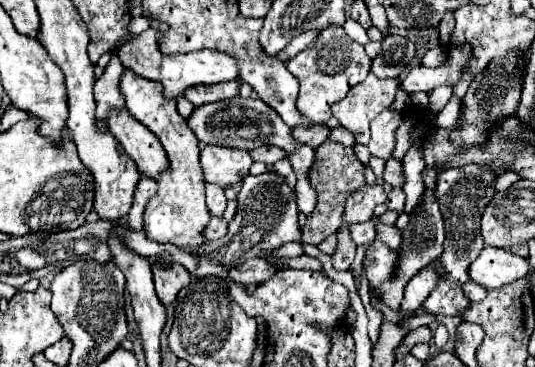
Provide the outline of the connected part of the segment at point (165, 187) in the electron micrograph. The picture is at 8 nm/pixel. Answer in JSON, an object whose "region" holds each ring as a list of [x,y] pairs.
{"region":[[[124,69],[120,77],[120,93],[124,95],[126,109],[130,111],[130,115],[142,125],[146,125],[160,139],[170,159],[170,169],[158,177],[158,193],[146,205],[144,233],[150,241],[172,243],[196,255],[196,251],[200,251],[200,247],[206,243],[204,227],[212,219],[204,203],[204,177],[200,167],[198,139],[194,131],[188,127],[188,121],[180,117],[176,103],[172,103],[172,99],[164,99],[160,83],[140,79],[140,75],[132,75],[132,71]]]}

